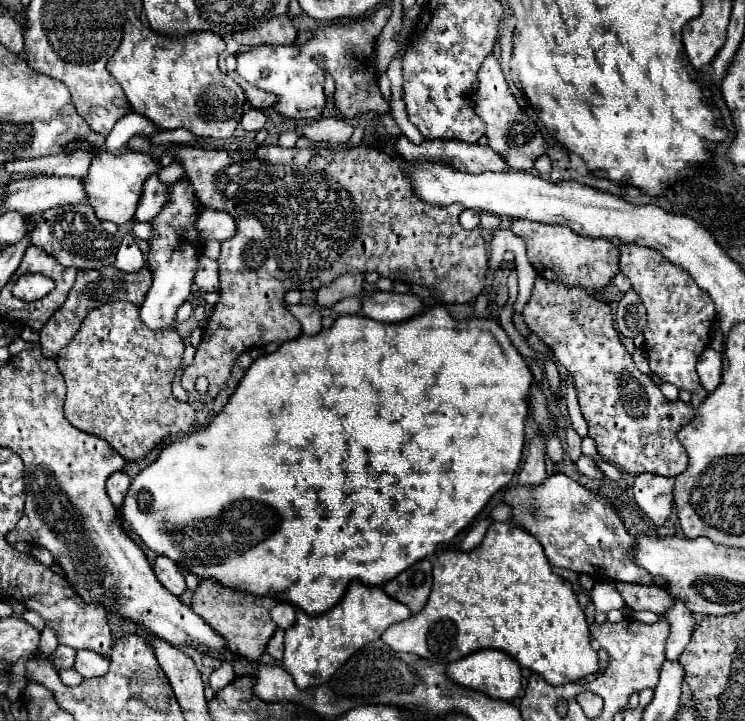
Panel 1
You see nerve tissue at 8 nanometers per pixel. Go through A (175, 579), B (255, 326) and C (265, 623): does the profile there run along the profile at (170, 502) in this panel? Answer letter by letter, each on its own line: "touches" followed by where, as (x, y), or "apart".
A: touches (171, 559)
B: touches (290, 340)
C: touches (241, 590)

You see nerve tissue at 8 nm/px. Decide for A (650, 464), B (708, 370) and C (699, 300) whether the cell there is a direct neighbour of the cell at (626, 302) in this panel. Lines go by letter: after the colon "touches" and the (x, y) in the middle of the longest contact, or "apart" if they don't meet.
A: touches (615, 325)
B: apart
C: touches (643, 307)

